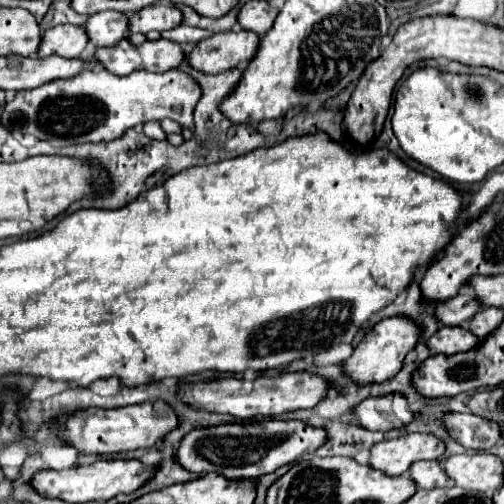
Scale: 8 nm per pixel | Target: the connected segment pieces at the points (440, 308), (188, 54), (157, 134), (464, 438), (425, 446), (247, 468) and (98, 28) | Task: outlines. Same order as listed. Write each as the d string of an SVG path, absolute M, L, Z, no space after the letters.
M458 294L458 296L438 304L434 316L442 326L456 326L456 324L468 322L476 314L476 310L480 310L480 308L482 306L472 296Z
M248 30L212 34L196 44L186 46L184 58L194 70L206 74L220 74L230 68L246 68L256 54L258 36Z
M146 122L144 134L150 136L150 138L154 138L154 140L166 140L166 132L162 130L162 126L158 122Z
M446 412L442 426L458 444L472 450L490 450L500 440L500 426L472 412Z
M404 434L396 440L382 440L370 448L370 466L400 476L416 460L438 460L444 454L444 442L434 434Z
M264 418L248 424L228 422L210 428L196 428L188 432L174 452L174 460L188 472L208 474L216 472L228 480L256 480L280 466L294 464L296 460L312 454L326 440L322 428L304 426L300 420Z
M114 10L92 14L84 30L94 46L116 46L128 32L128 16Z

